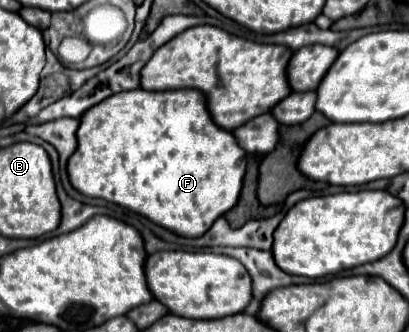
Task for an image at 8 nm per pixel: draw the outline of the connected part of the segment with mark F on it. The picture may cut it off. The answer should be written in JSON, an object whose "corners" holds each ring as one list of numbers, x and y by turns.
{"corners":[[137,88,137,90,129,90,129,92,121,92,121,94,115,94,111,96,109,100,103,100,99,104,95,104,95,108,89,108,83,116,81,116,81,126,77,130,77,150,73,152,71,160,67,162,67,172,69,172,69,180,73,184,75,190,79,190,81,194,85,196,91,196,91,198,103,198,107,202,115,202,123,208,129,208,149,220,153,220,155,224,179,234,179,236,187,236,187,238,197,238,197,236,203,236,211,224,223,216,225,212,229,212,235,204,237,204,237,198,239,198,239,192,241,192,241,182,243,182,243,176,245,176,245,152,243,148,239,146,239,142,235,140,233,132,229,130,223,130,219,128,209,110,207,110,207,98,203,98,201,92,197,90,165,90,165,92,149,92,149,90,143,90,143,88]]}

